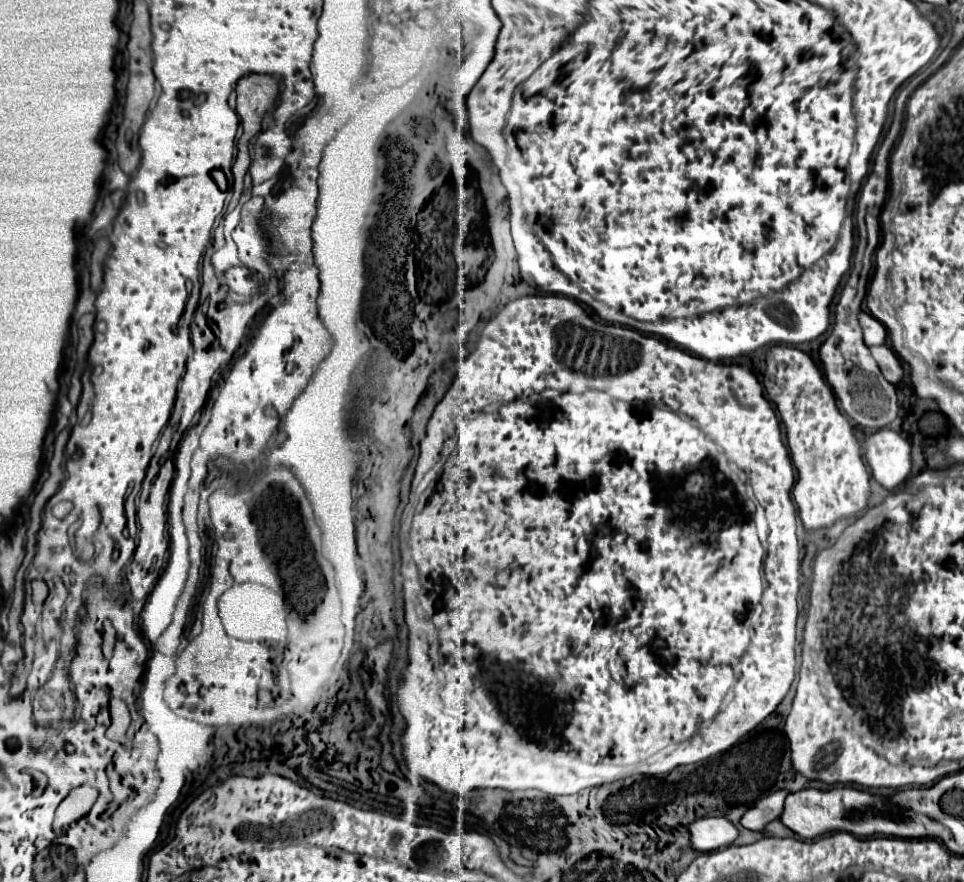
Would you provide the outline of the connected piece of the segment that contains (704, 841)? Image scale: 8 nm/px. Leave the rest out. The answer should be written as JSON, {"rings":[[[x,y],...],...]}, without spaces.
{"rings":[[[705,817],[689,825],[691,847],[699,853],[715,851],[719,847],[731,845],[737,837],[737,827],[725,817]]]}

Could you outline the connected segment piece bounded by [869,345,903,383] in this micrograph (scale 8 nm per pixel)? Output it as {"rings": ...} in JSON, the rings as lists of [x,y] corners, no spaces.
{"rings":[[[885,345],[869,347],[869,351],[871,351],[871,357],[877,361],[883,377],[887,381],[891,381],[891,383],[897,383],[901,379],[901,375],[903,375],[903,367],[901,367],[897,355],[889,347],[885,347]]]}

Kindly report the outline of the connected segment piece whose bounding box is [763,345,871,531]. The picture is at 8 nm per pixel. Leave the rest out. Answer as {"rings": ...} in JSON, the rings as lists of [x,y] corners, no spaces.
{"rings":[[[775,345],[765,357],[763,387],[775,403],[787,431],[787,445],[799,479],[793,499],[805,529],[833,525],[841,517],[853,517],[865,509],[869,499],[869,473],[863,463],[859,443],[847,417],[837,409],[833,391],[813,359],[787,345]]]}

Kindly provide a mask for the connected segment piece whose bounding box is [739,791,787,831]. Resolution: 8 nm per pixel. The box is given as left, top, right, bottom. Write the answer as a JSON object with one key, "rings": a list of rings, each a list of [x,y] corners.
{"rings":[[[775,791],[769,797],[761,799],[753,809],[749,809],[743,817],[741,817],[741,827],[749,829],[749,831],[763,831],[763,827],[767,823],[771,823],[773,819],[777,819],[783,811],[783,801],[787,797],[787,791]]]}

